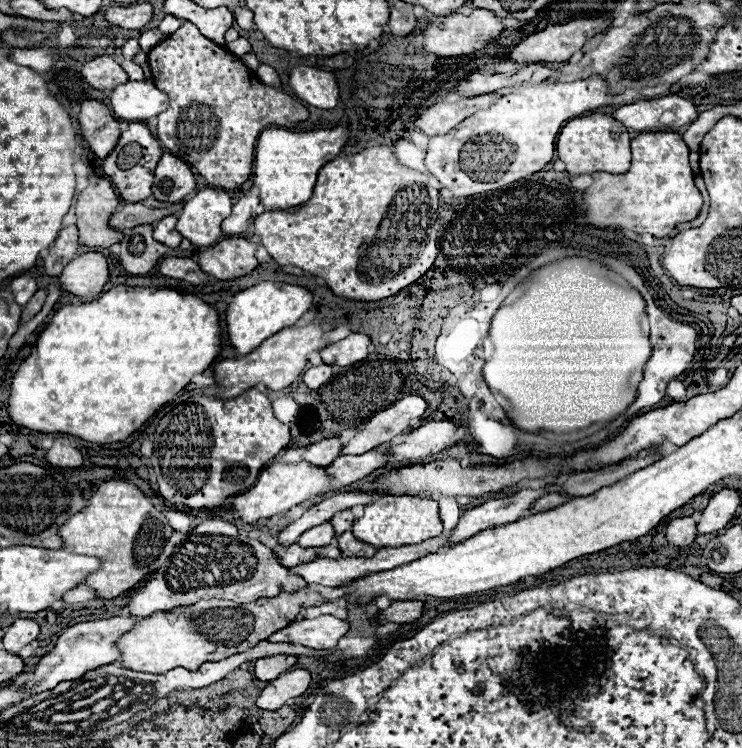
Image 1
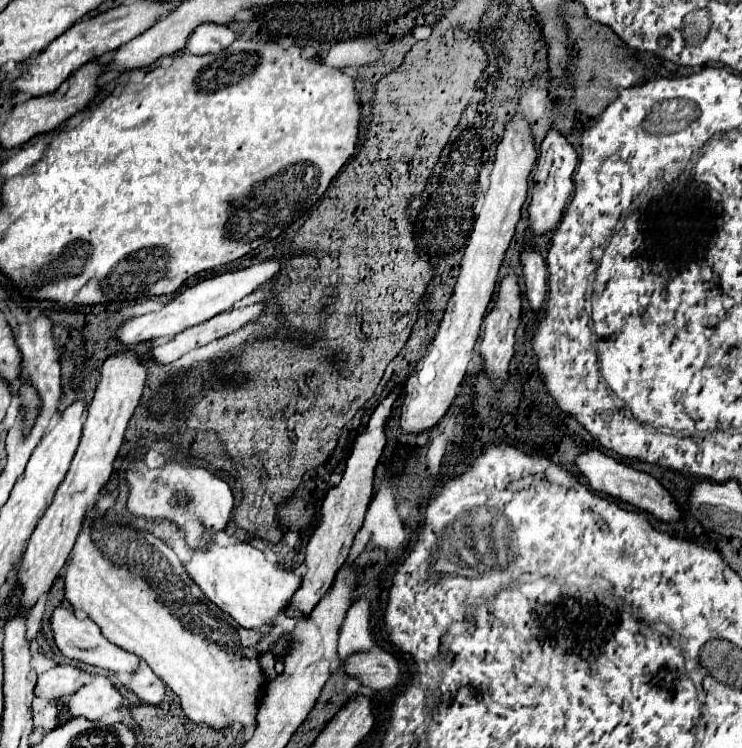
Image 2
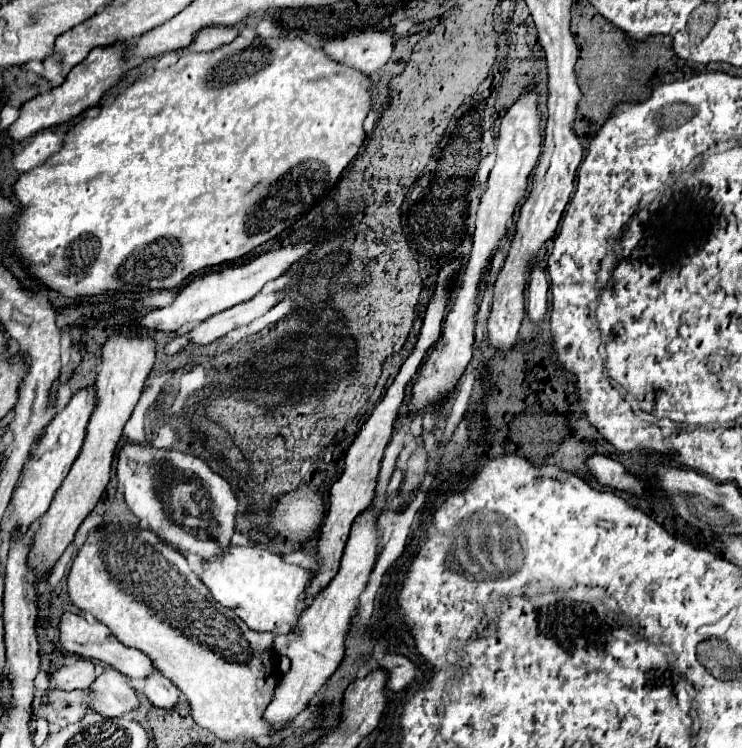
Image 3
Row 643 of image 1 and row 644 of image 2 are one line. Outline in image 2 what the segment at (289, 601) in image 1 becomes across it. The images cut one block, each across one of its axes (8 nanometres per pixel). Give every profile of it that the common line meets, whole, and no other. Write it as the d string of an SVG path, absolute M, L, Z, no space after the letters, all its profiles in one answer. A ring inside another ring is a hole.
M88 512L70 566L64 574L64 592L66 600L76 610L84 610L102 628L108 640L138 654L168 684L192 722L206 724L214 730L240 726L252 732L256 728L260 694L264 694L264 686L268 684L258 662L258 642L262 634L258 630L242 628L230 614L212 604L192 582L174 550L152 532L132 528L114 514L100 516Z

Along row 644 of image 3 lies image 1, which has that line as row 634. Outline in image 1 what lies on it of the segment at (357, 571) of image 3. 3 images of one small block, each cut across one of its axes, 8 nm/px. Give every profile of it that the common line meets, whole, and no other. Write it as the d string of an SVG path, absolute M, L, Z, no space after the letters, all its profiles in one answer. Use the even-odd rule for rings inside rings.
M330 614L316 616L312 620L292 622L284 630L274 632L268 640L280 640L280 642L292 642L314 650L334 650L338 640L348 632L348 622L330 622Z

